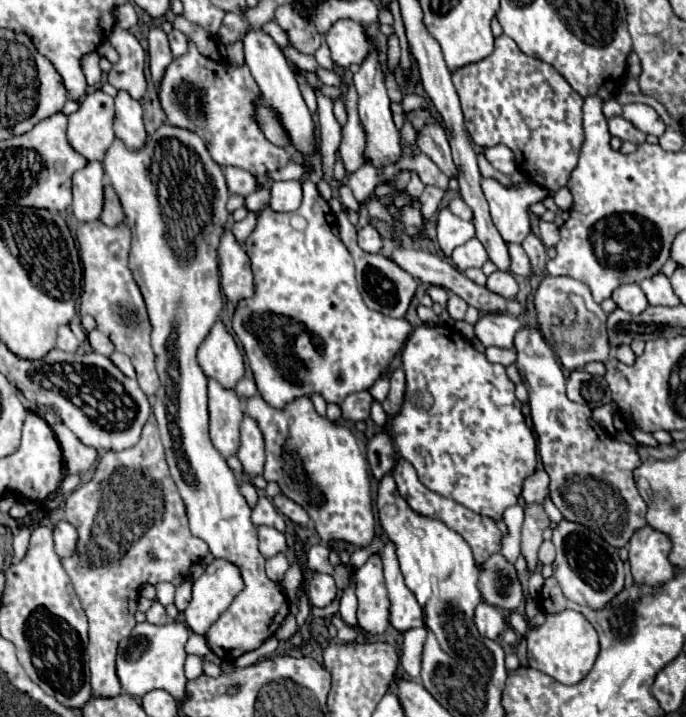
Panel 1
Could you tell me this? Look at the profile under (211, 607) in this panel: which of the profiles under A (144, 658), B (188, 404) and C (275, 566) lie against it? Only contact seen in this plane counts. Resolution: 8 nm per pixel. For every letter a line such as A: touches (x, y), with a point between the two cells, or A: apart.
A: touches (185, 623)
B: touches (235, 595)
C: apart

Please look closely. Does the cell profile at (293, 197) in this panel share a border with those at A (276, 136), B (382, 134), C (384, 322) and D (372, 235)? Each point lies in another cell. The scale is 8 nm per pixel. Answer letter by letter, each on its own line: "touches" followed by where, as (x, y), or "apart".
A: apart
B: apart
C: touches (294, 210)
D: apart

